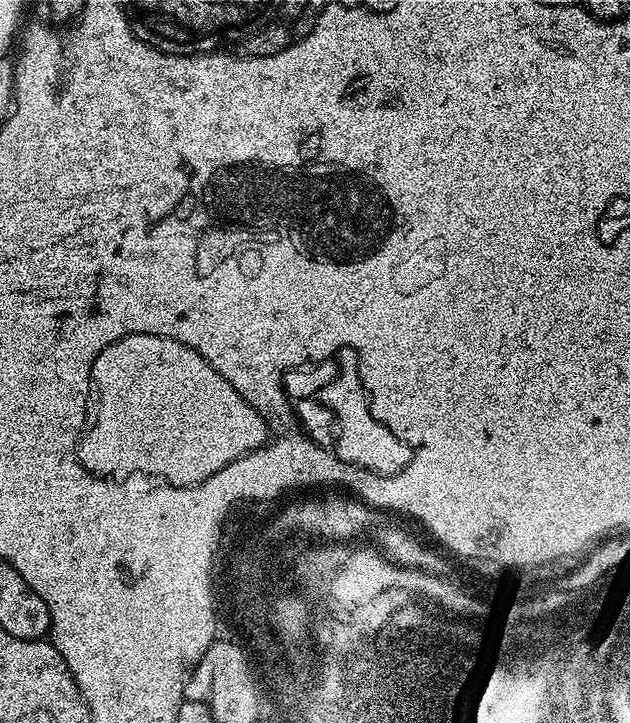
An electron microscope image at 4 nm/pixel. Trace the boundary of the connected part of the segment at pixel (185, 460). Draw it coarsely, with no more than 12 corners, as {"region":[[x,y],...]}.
{"region":[[163,336],[94,366],[104,468],[175,487],[269,439],[226,378]]}

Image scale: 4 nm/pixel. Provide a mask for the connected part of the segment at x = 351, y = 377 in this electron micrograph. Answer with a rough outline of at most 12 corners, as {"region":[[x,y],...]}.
{"region":[[359,363],[318,392],[332,412],[335,455],[391,475],[387,426],[374,418]]}

